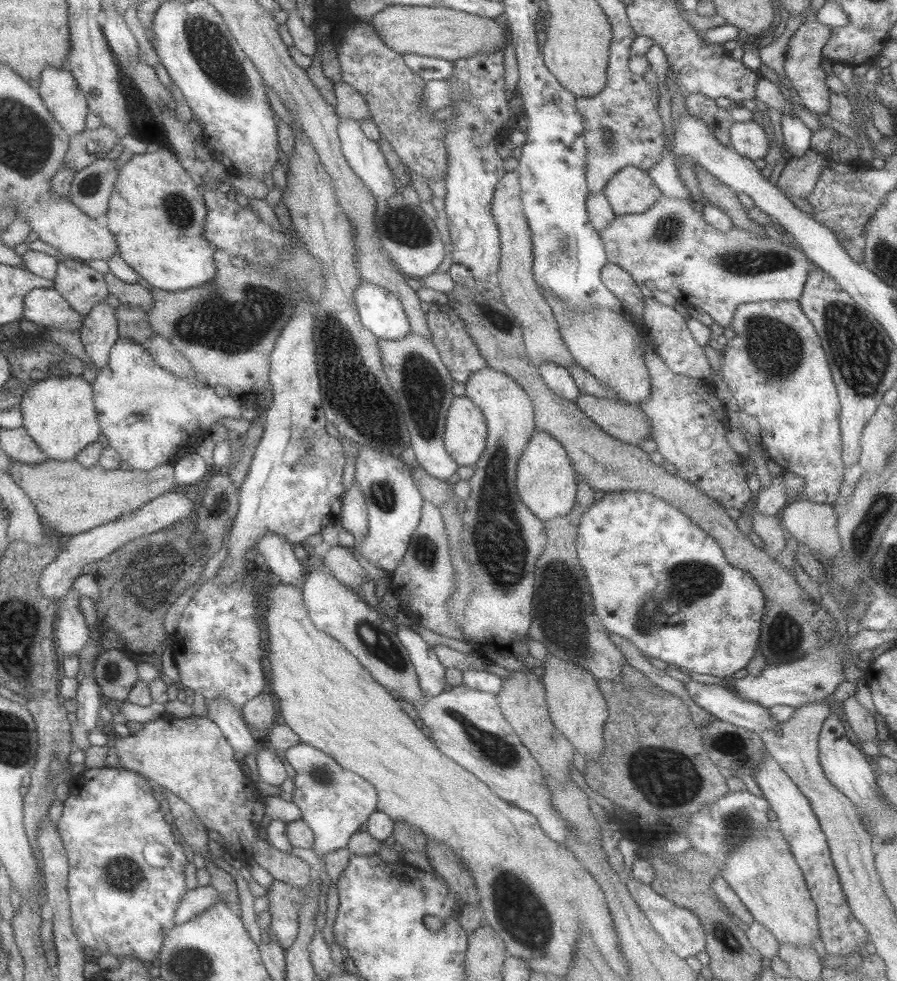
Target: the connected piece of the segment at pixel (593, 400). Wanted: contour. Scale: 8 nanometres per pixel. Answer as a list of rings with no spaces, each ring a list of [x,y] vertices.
[[[582,392],[575,398],[575,403],[601,430],[622,442],[639,446],[640,441],[651,438],[652,425],[637,405]]]

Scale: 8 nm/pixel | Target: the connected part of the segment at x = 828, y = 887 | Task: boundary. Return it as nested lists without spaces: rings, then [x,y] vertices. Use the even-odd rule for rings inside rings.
[[[769,753],[756,773],[758,774],[754,774],[753,778],[762,790],[763,797],[767,799],[769,806],[776,813],[780,823],[779,828],[790,845],[792,856],[801,868],[808,890],[816,904],[819,931],[826,952],[836,957],[846,957],[856,951],[865,953],[868,931],[860,924],[859,920],[854,918],[848,901],[846,901],[846,895],[839,881],[839,874],[833,865],[827,836],[812,810],[811,802]]]

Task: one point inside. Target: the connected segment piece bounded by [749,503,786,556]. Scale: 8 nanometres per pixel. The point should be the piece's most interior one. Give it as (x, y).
(769, 528)

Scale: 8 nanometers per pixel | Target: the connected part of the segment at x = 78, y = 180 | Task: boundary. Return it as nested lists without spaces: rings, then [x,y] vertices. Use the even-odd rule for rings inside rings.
[[[96,160],[78,171],[70,185],[70,202],[90,218],[107,215],[109,198],[118,179],[116,160]]]

